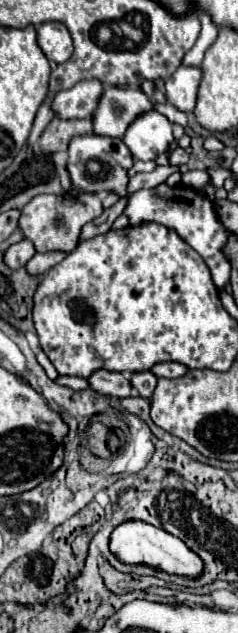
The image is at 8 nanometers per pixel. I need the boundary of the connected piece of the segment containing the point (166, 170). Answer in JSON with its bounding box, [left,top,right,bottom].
[128,166,176,192]

